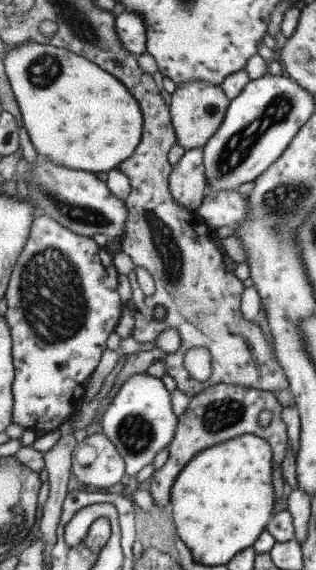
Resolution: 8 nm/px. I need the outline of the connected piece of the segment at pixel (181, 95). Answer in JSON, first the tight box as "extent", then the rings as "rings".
{"extent":[168,79,230,150],"rings":[[[192,79],[176,88],[171,94],[168,107],[176,144],[185,150],[202,147],[215,133],[229,103],[230,100],[223,94],[219,85],[211,85],[211,83],[198,81],[198,79]]]}

